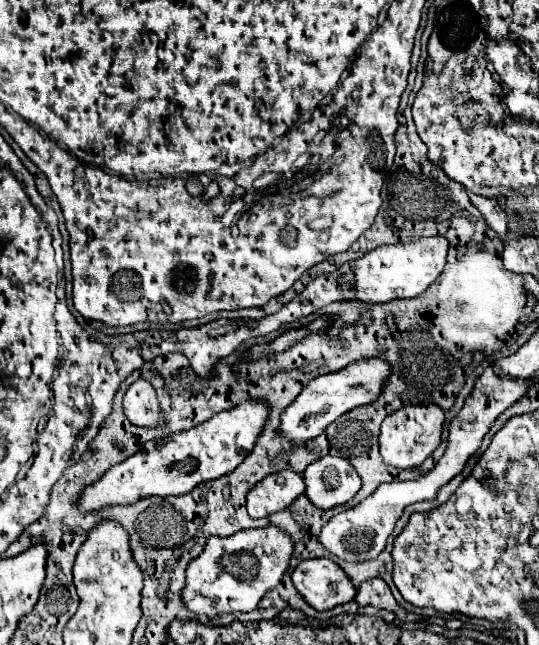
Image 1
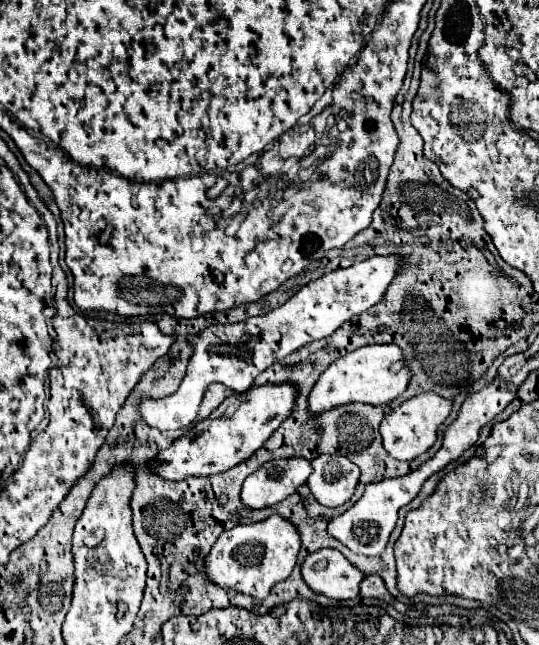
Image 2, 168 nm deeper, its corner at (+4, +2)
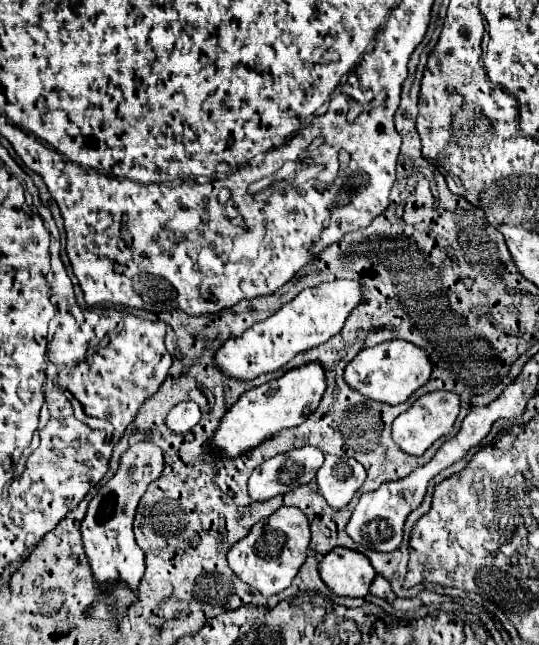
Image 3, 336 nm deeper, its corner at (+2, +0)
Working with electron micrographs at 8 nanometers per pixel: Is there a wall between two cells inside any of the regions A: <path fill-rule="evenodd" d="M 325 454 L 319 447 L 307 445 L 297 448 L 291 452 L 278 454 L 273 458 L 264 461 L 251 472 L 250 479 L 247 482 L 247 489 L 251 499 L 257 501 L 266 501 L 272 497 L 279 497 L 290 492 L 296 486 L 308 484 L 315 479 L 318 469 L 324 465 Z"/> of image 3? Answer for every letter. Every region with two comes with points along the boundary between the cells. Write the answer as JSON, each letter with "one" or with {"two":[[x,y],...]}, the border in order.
{"A":"one"}

